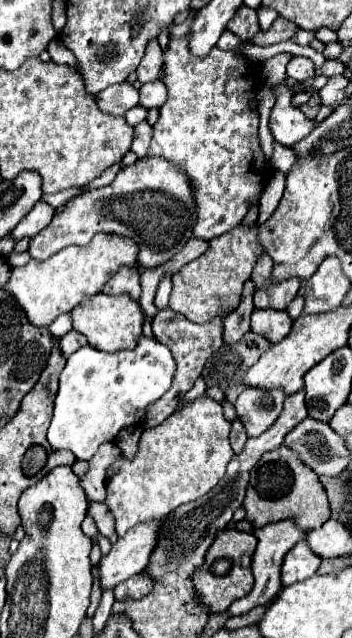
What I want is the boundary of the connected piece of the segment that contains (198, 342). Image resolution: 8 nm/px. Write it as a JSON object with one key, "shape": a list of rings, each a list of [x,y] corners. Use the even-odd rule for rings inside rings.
{"shape":[[[170,307],[166,309],[160,309],[156,313],[156,317],[152,319],[152,331],[154,331],[154,337],[164,343],[174,359],[176,359],[176,373],[174,373],[174,381],[172,381],[172,387],[166,391],[166,395],[162,399],[158,399],[154,405],[148,405],[146,409],[146,419],[144,419],[144,427],[154,427],[158,423],[162,423],[180,403],[180,399],[192,389],[194,381],[200,377],[208,357],[222,347],[224,339],[222,339],[222,331],[224,331],[224,321],[226,317],[214,317],[214,321],[208,321],[206,325],[198,325],[198,323],[192,323],[192,321],[186,321],[186,317],[182,317],[182,313],[174,313]]]}

